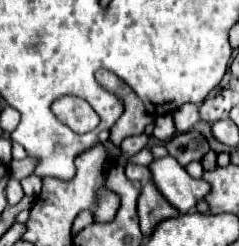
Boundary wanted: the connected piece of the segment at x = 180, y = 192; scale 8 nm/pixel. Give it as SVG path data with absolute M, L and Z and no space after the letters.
M166 156L158 158L150 164L152 180L158 186L158 190L166 196L166 200L178 208L182 214L196 208L200 200L206 198L206 194L212 190L206 180L192 178L176 158Z

